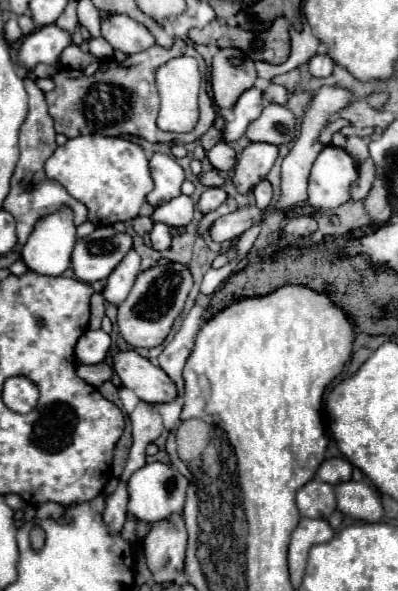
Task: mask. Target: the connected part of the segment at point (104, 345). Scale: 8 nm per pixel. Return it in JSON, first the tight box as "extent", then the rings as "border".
{"extent":[75,329,111,365],"border":[[[89,329],[77,341],[75,355],[85,357],[85,363],[93,365],[93,363],[105,361],[109,349],[111,349],[111,337],[105,331],[91,331]]]}

